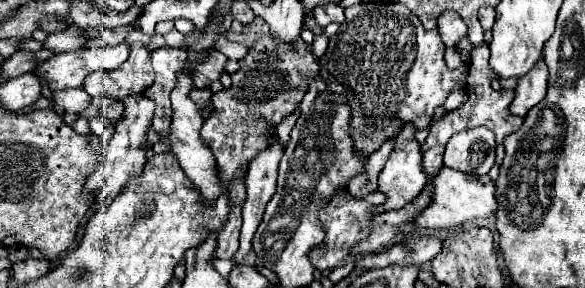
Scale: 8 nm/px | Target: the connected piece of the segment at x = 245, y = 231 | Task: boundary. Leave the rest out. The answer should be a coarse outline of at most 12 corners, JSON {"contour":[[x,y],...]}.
{"contour":[[278,140],[252,160],[246,176],[240,264],[252,250],[256,224],[272,192],[282,156]]}

